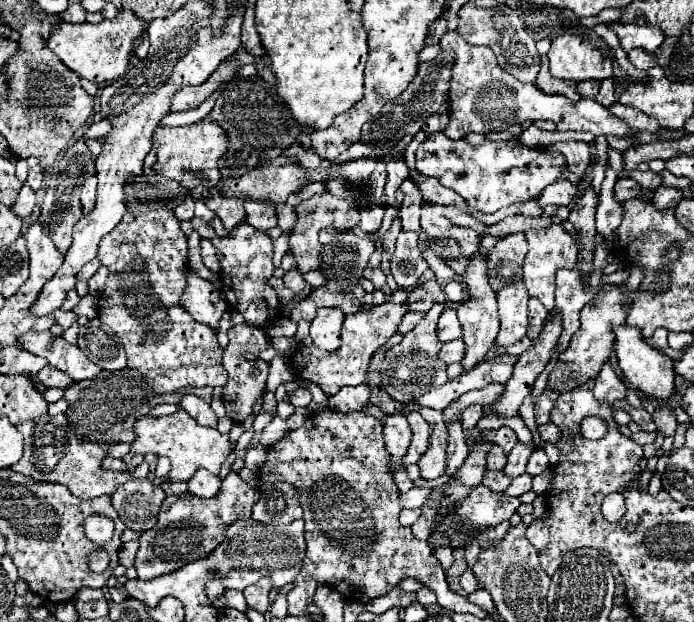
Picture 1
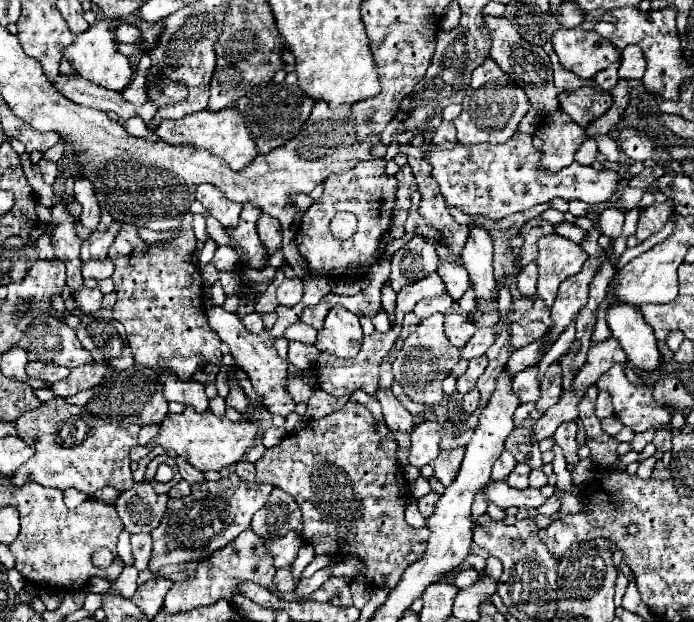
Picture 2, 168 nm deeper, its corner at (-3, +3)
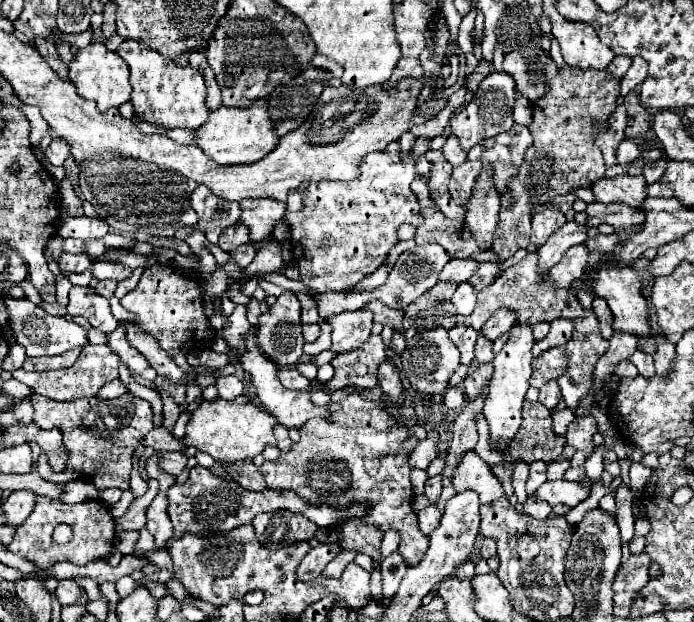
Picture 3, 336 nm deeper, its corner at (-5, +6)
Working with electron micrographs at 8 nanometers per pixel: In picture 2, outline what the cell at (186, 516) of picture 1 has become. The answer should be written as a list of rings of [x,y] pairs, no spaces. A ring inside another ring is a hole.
[[[230,472],[228,478],[206,482],[202,488],[192,488],[192,494],[186,498],[170,498],[160,526],[152,532],[154,550],[148,570],[158,574],[164,566],[182,564],[194,558],[206,560],[214,550],[224,548],[240,532],[250,528],[252,516],[266,504],[272,488],[274,486],[270,484],[246,482],[236,476],[236,472]]]

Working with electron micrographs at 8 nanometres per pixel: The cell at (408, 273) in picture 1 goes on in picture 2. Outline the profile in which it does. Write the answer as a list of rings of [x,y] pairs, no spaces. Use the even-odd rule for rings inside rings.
[[[414,236],[392,256],[390,286],[394,288],[394,292],[398,292],[402,286],[432,274],[436,270],[436,264],[438,254],[434,250],[434,244],[426,242],[422,236]]]

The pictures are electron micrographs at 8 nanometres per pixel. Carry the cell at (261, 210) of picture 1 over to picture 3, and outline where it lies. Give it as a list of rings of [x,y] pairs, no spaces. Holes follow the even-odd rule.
[[[274,241],[256,253],[256,259],[252,261],[252,265],[246,267],[246,271],[250,275],[254,275],[254,273],[278,273],[282,269],[282,265],[284,265],[284,261],[280,255],[280,243]]]

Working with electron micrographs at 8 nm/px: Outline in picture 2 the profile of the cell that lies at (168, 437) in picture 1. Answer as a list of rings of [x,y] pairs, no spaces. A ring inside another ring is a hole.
[[[186,406],[182,414],[168,414],[160,424],[158,436],[150,440],[146,446],[148,448],[162,446],[164,450],[174,450],[178,456],[188,460],[194,468],[208,472],[208,470],[222,470],[224,466],[240,462],[244,454],[254,446],[256,432],[258,428],[250,422],[234,424],[228,418],[216,418],[210,410],[204,414],[198,414],[194,412],[194,408]]]

